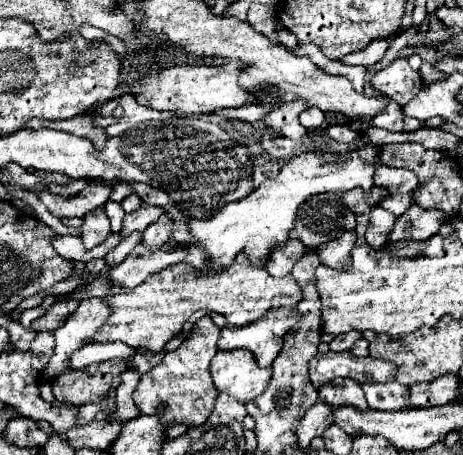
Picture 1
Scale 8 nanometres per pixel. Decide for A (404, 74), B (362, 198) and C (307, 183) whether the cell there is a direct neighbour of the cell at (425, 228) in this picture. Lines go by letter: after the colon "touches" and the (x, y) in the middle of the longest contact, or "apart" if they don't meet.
A: apart
B: apart
C: apart

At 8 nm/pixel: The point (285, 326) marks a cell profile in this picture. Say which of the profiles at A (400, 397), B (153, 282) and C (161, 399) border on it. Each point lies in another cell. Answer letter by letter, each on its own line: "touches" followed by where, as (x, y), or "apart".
A: apart
B: touches (264, 313)
C: touches (218, 339)

